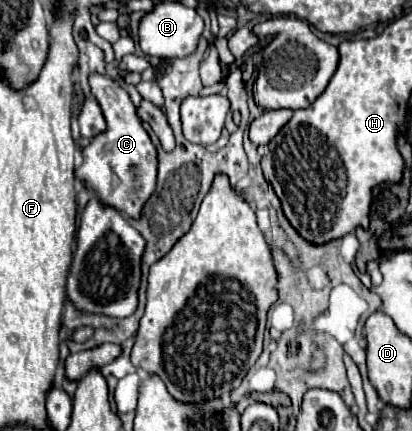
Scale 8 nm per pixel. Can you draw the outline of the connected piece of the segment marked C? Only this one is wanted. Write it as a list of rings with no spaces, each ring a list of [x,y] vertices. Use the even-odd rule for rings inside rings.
[[[91,74],[89,84],[93,96],[97,98],[103,110],[107,130],[95,136],[87,146],[83,146],[81,150],[83,164],[75,168],[75,178],[101,204],[107,204],[139,220],[143,206],[151,198],[157,184],[157,148],[153,146],[149,134],[141,126],[141,120],[135,112],[135,104],[121,86],[117,86],[113,80],[101,74]]]

